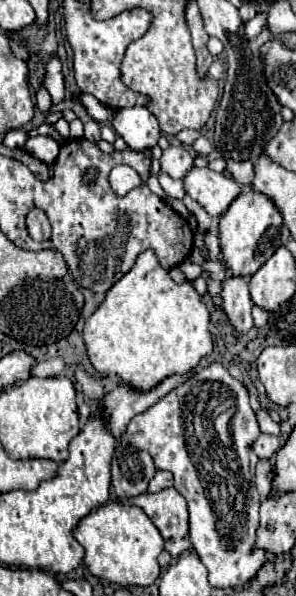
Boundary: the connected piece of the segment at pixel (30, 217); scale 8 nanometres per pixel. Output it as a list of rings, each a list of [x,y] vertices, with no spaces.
[[[33,208],[26,217],[26,225],[30,236],[34,240],[43,241],[51,235],[51,224],[44,211]]]

